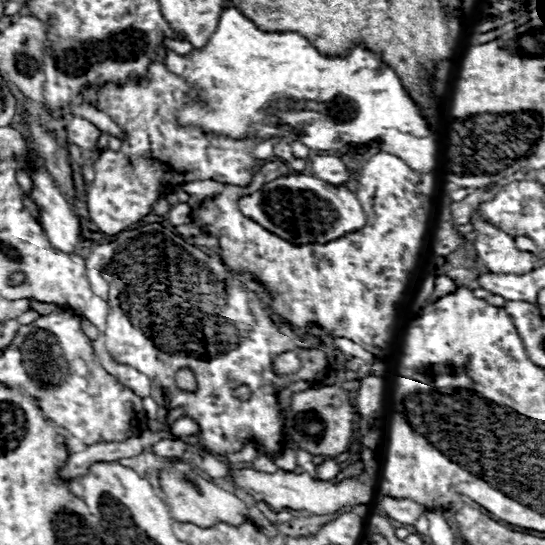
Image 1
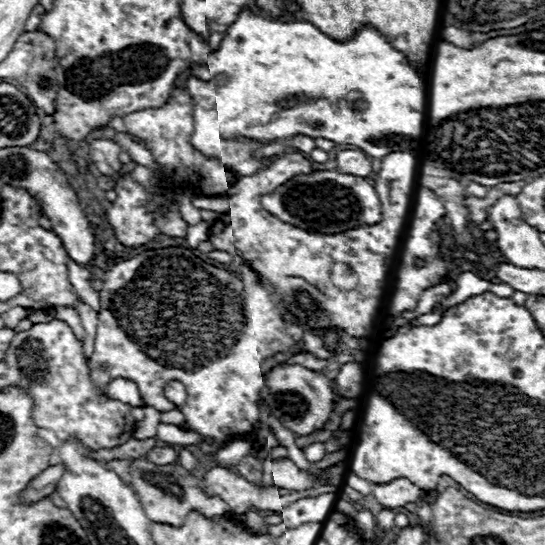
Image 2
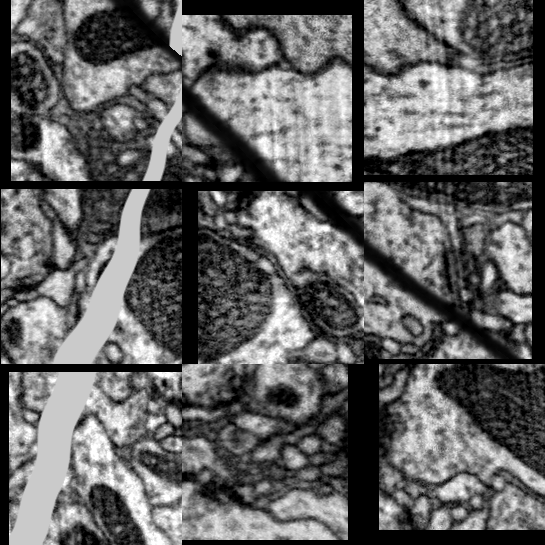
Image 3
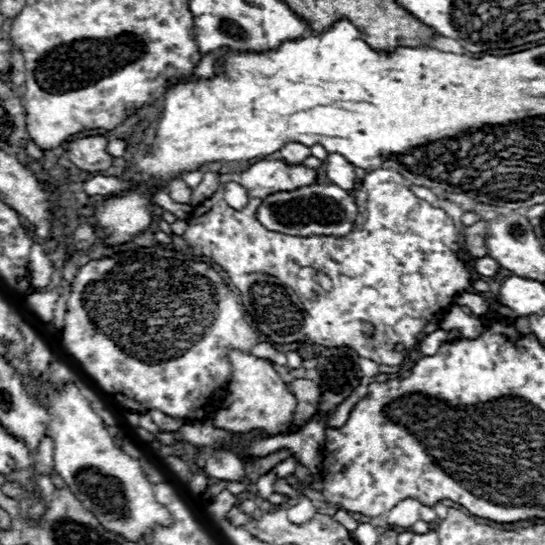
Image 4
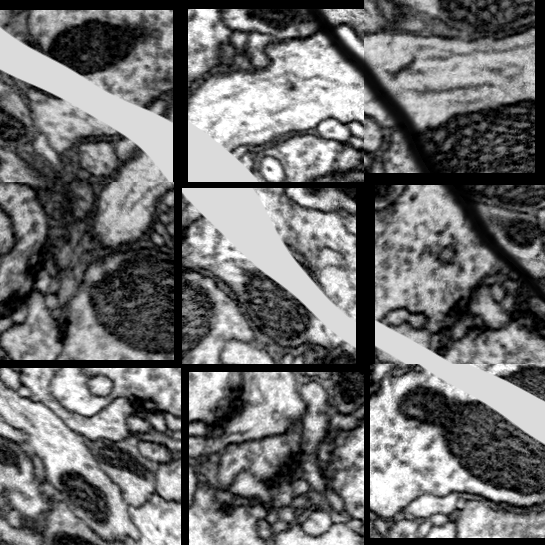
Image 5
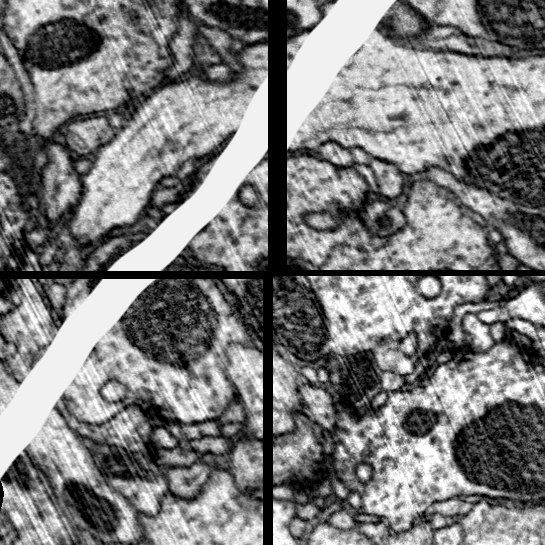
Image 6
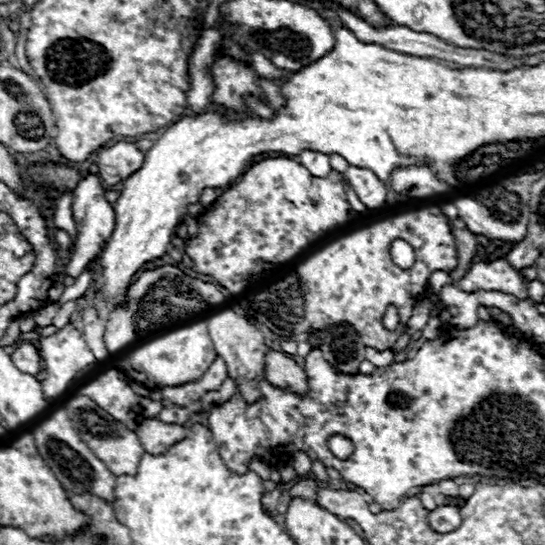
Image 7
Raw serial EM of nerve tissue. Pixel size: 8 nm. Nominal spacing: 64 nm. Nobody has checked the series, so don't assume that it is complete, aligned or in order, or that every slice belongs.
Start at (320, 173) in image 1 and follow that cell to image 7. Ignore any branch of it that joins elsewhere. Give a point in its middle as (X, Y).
(373, 193)

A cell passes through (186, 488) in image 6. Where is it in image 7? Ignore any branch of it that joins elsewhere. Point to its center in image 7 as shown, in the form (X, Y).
(156, 437)

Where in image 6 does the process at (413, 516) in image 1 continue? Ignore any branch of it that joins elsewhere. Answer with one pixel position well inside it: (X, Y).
(452, 507)

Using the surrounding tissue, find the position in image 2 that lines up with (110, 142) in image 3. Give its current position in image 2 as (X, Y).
(100, 177)

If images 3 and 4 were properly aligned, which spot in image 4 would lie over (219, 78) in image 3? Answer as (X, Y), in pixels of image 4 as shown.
(233, 49)

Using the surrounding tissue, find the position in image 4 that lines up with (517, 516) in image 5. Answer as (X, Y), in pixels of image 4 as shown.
(500, 523)

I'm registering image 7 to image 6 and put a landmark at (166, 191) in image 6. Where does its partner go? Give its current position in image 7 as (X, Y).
(191, 217)

